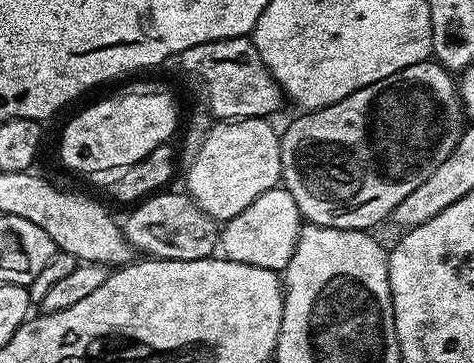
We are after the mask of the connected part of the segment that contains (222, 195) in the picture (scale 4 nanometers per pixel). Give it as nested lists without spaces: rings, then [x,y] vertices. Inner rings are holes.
[[[238,118],[237,121],[218,121],[195,156],[195,164],[187,168],[185,178],[189,197],[207,212],[207,216],[224,224],[239,216],[263,192],[281,182],[281,140],[273,131],[272,121],[264,118]]]

